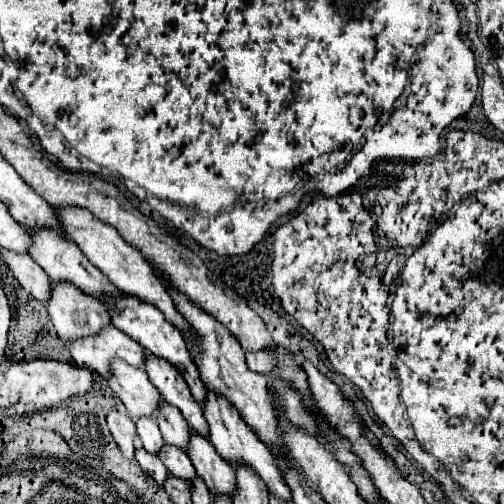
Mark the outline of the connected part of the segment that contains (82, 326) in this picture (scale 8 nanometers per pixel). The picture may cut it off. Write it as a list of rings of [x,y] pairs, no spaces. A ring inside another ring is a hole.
[[[52,282],[48,314],[58,336],[68,344],[90,334],[100,334],[112,324],[110,314],[100,306],[98,300],[86,296],[66,282]]]

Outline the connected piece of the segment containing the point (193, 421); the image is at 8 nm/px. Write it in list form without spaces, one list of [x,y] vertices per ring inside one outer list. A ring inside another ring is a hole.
[[[148,354],[146,358],[146,372],[152,384],[160,390],[162,398],[182,412],[190,428],[200,436],[208,438],[208,426],[202,414],[202,406],[194,402],[182,374],[178,374],[178,370],[170,362],[162,358],[154,358],[154,354]]]

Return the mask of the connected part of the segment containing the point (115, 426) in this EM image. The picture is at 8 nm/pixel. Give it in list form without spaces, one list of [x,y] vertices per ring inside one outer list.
[[[120,406],[120,410],[114,410],[106,416],[110,434],[114,438],[114,442],[118,444],[118,448],[122,450],[122,454],[130,460],[134,460],[134,440],[136,440],[136,424],[130,420],[130,416],[124,412],[124,408]]]

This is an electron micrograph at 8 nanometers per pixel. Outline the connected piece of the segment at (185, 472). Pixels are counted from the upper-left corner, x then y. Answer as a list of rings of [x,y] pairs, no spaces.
[[[164,446],[158,454],[158,458],[162,460],[162,464],[168,468],[170,476],[176,476],[180,480],[186,480],[188,484],[194,482],[196,478],[196,470],[188,458],[188,454],[182,448],[176,446]]]

